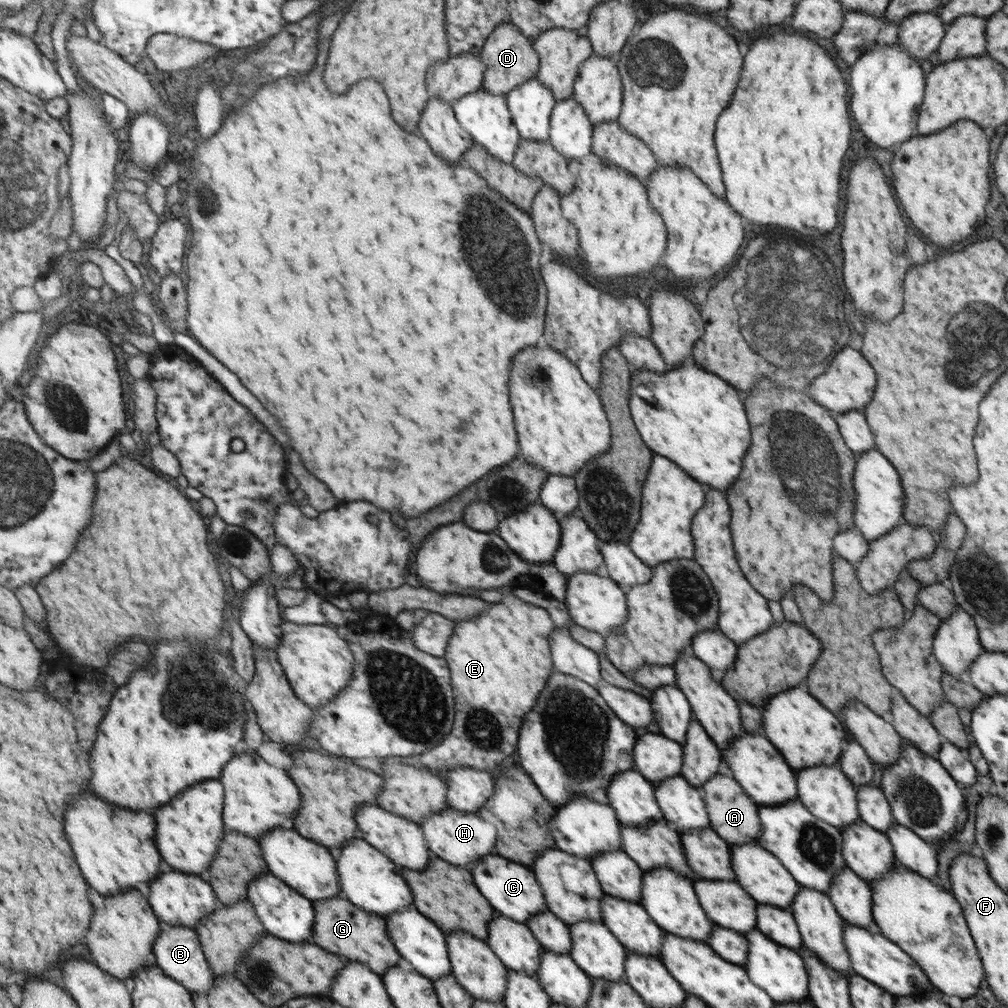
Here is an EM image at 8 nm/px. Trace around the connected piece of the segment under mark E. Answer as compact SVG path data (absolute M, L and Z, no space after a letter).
M503 591L498 602L488 604L485 614L471 617L471 620L456 621L444 658L452 671L452 687L457 688L457 724L445 742L420 755L417 764L431 771L469 767L489 772L497 768L501 760L515 750L521 716L531 710L537 694L543 690L545 680L551 674L549 638L553 630L553 623L545 609L520 600L511 591Z

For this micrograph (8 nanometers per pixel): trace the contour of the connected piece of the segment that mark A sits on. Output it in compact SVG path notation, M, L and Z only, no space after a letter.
M720 775L711 779L700 788L705 810L708 816L708 824L725 840L731 844L755 843L760 833L759 819L757 818L757 804L737 785L735 779Z

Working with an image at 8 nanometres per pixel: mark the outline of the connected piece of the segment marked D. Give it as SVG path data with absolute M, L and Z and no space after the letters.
M511 23L496 24L497 28L489 36L481 60L485 62L484 90L493 96L507 96L515 87L527 82L536 76L539 70L540 60L536 50L532 48L532 40L524 36L524 33L513 28Z

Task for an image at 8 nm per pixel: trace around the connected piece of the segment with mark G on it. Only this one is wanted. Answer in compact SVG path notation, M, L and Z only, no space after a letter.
M344 895L332 899L316 900L316 924L313 942L333 954L345 956L355 962L365 962L373 972L382 976L401 960L400 952L388 935L388 921L374 912L363 910Z

